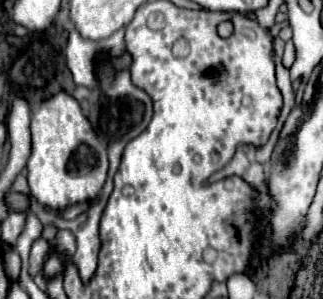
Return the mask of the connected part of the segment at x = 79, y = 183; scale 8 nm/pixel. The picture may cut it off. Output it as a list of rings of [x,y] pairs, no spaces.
[[[59,92],[31,114],[31,156],[27,170],[31,194],[51,210],[65,210],[67,206],[97,198],[107,178],[107,148],[73,96]]]

